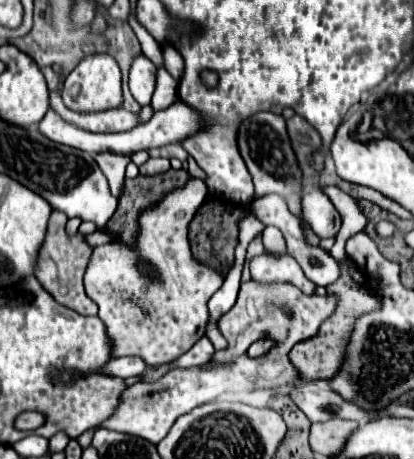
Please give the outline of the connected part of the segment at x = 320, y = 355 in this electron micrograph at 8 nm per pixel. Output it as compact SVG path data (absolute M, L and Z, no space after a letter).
M344 260L344 262L338 262L338 266L340 266L340 276L338 276L338 280L336 280L334 284L326 286L326 292L328 292L330 296L338 296L338 298L336 298L336 300L338 300L338 306L336 306L334 314L328 316L328 318L322 322L322 326L320 326L320 330L318 330L316 336L306 338L306 340L294 344L294 348L290 350L290 356L288 356L290 362L292 362L292 366L294 366L296 372L298 372L300 380L304 380L304 382L330 380L330 378L334 378L334 376L340 372L342 364L344 364L346 346L348 346L346 342L350 342L350 334L352 334L354 322L356 322L362 314L374 312L374 310L380 308L380 302L376 300L374 292L370 292L368 288L364 288L362 284L358 284L358 282L352 280L352 270L356 268L354 262L352 262L352 260Z

